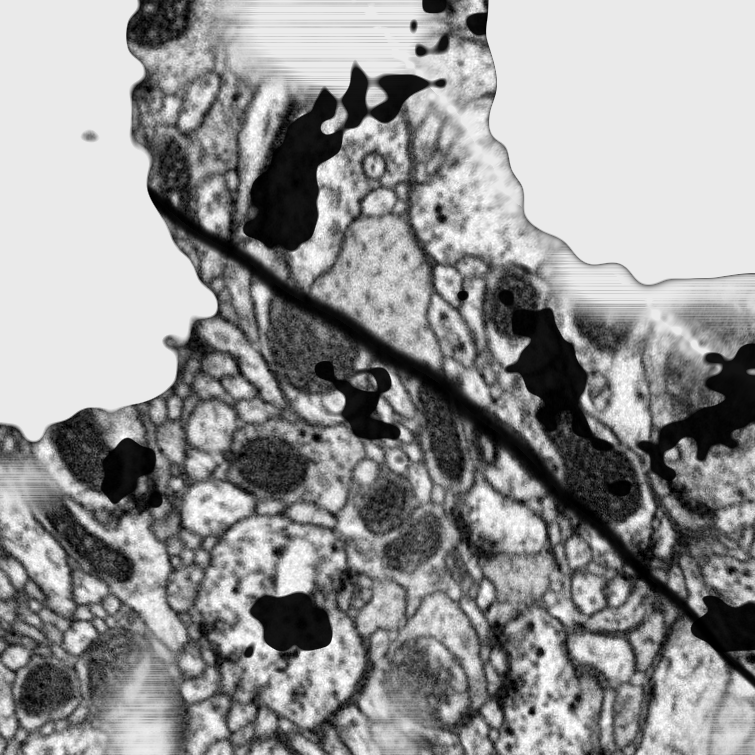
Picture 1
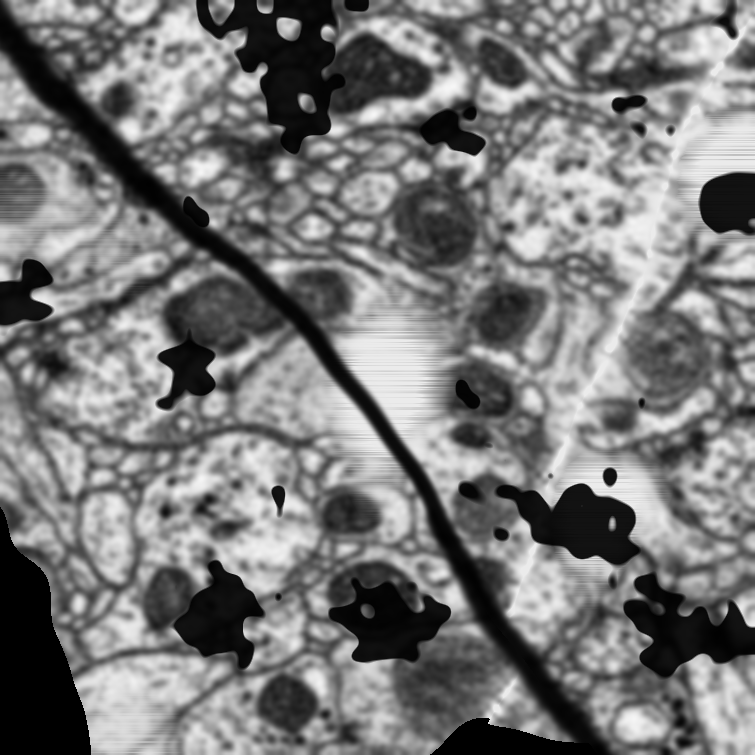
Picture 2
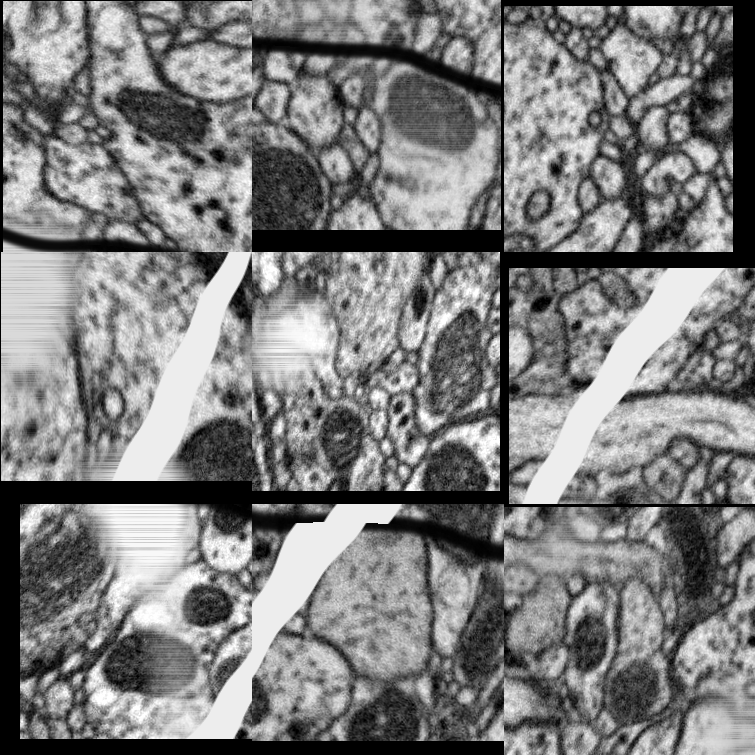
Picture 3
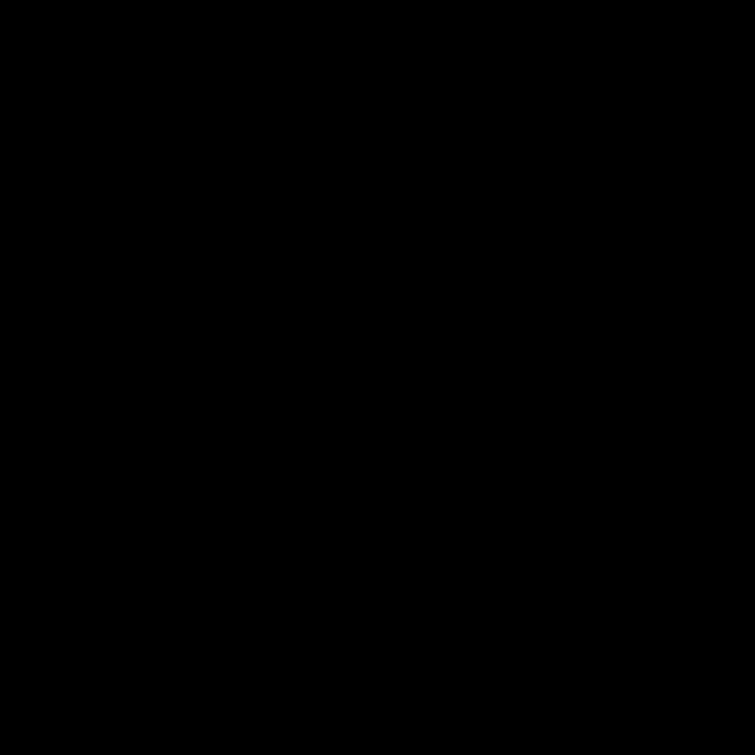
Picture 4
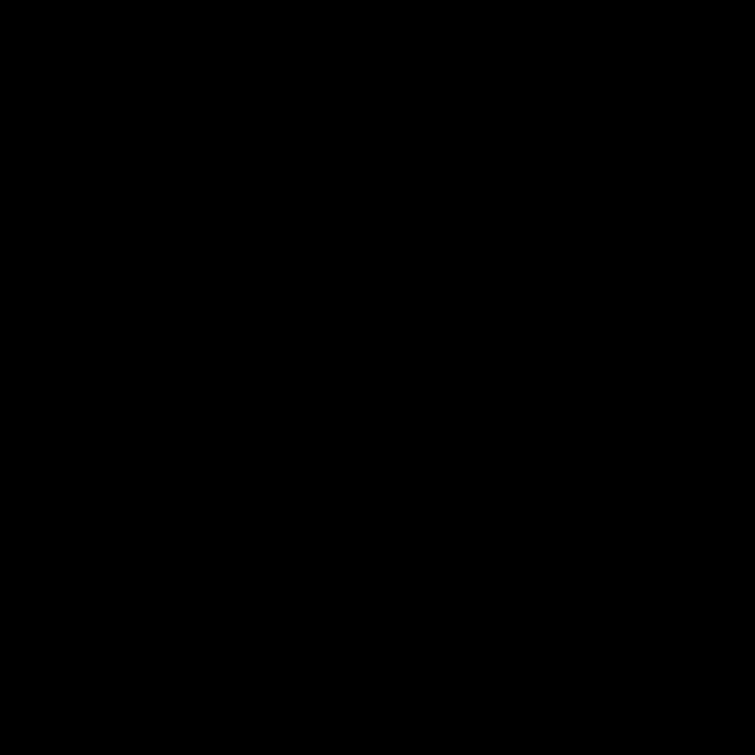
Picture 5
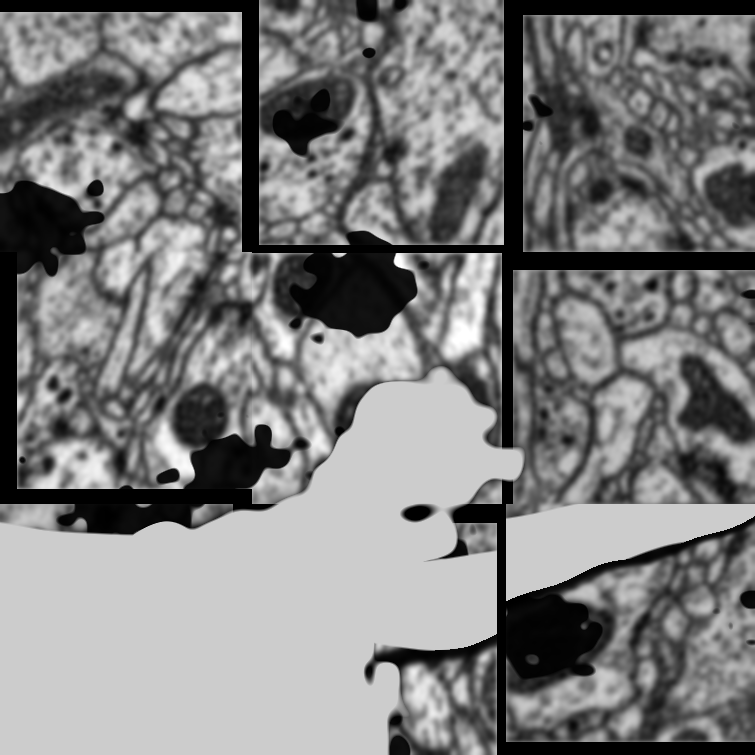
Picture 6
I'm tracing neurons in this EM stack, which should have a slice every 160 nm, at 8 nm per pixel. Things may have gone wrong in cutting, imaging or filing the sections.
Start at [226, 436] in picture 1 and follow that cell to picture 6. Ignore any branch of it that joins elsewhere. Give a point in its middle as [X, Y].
[587, 340]

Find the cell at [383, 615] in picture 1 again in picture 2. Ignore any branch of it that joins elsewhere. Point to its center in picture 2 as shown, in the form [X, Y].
[564, 382]

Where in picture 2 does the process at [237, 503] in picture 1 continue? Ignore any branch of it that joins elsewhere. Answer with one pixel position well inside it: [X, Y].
[464, 158]

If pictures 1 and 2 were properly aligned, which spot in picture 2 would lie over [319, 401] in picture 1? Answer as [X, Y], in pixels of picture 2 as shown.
[384, 294]

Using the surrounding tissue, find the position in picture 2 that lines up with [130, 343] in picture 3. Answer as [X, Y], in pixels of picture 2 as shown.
[139, 388]

